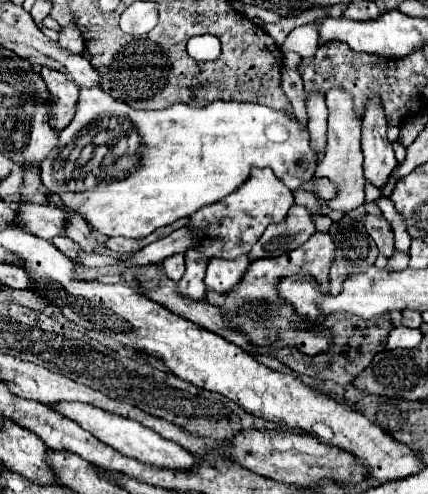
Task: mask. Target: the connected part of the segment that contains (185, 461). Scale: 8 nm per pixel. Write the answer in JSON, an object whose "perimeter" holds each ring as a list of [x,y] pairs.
{"perimeter":[[[60,403],[60,407],[54,407],[54,409],[60,411],[64,417],[74,419],[82,429],[90,431],[96,439],[114,447],[118,453],[122,453],[130,459],[136,459],[140,463],[148,463],[148,465],[156,465],[156,467],[164,467],[164,469],[174,469],[174,471],[192,471],[198,465],[196,457],[190,455],[188,451],[184,451],[180,445],[156,435],[154,431],[146,429],[140,423],[134,423],[132,419],[118,417],[114,413],[108,413],[108,411],[102,411],[98,407],[84,405],[84,403]]]}

